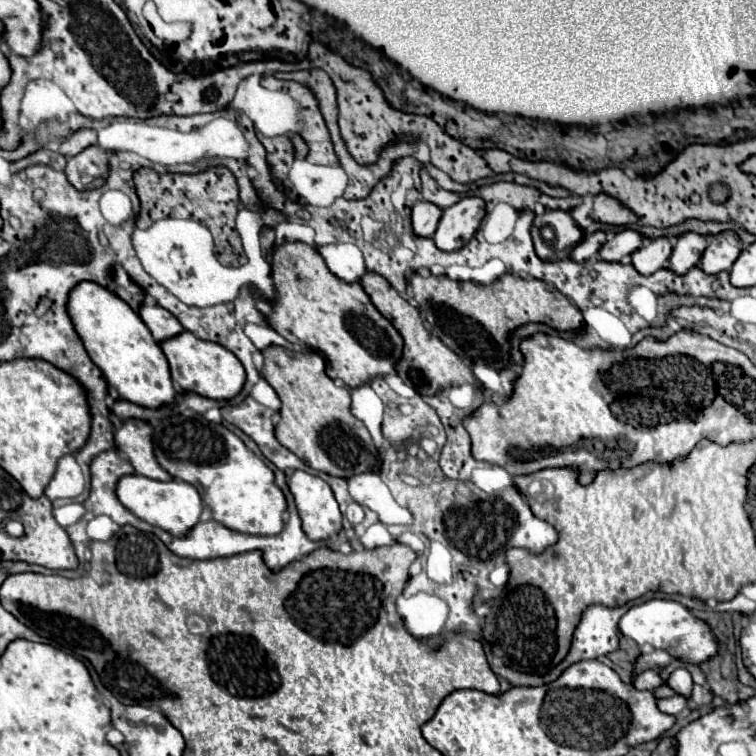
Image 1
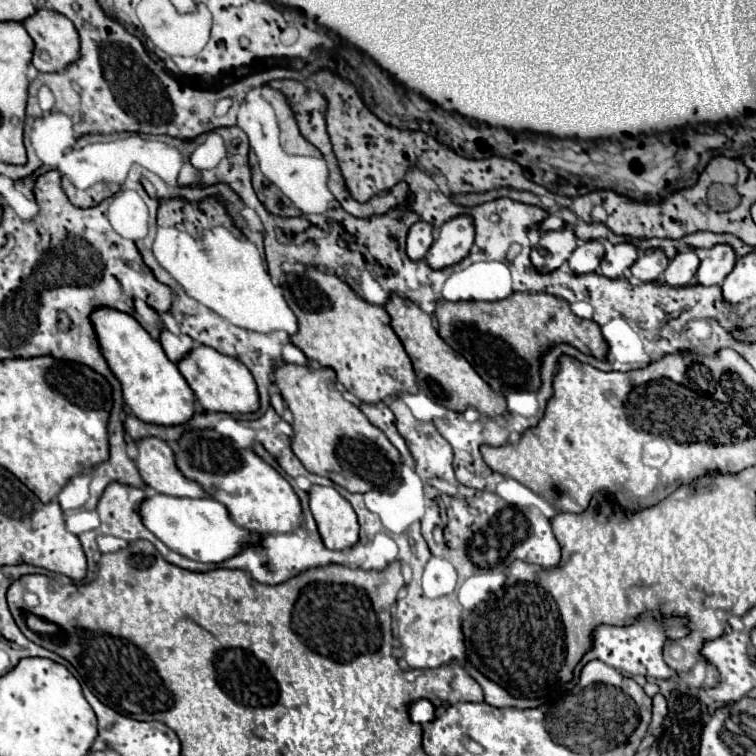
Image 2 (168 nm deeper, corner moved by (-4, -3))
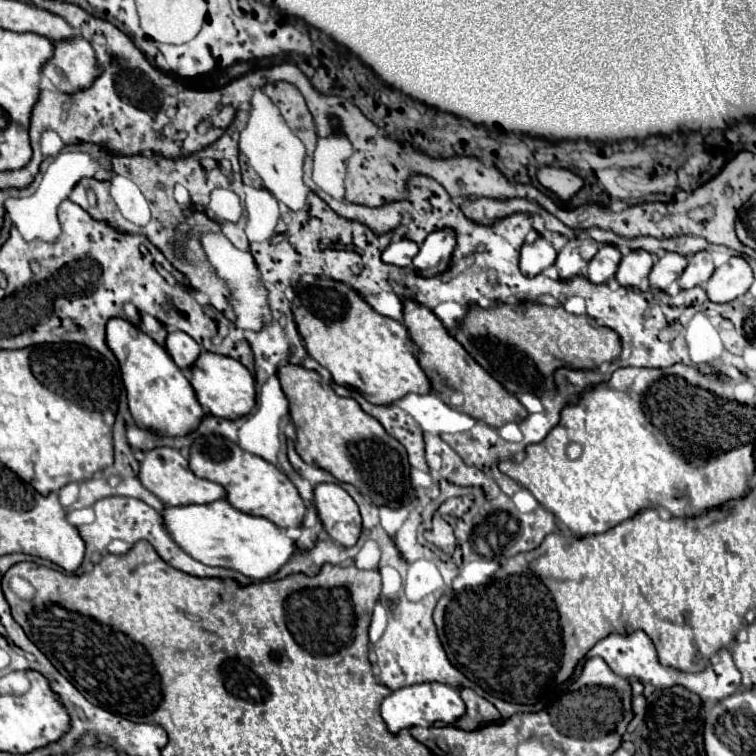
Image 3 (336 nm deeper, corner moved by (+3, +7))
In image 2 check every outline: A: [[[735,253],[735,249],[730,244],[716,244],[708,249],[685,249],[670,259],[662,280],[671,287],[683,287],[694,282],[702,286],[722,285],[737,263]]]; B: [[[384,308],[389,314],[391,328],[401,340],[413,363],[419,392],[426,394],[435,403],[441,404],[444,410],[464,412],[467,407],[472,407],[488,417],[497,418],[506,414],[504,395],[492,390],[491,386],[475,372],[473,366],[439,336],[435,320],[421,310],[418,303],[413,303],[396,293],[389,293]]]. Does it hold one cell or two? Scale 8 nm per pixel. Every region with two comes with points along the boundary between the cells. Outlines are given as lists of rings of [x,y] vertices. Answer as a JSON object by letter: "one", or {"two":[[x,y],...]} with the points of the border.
{"A":{"two":[[696,249],[699,264],[695,272],[695,281]]},"B":"one"}

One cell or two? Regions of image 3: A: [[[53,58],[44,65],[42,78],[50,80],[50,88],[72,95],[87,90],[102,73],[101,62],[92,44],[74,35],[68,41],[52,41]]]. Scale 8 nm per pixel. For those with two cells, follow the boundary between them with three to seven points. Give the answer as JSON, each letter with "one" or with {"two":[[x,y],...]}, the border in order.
{"A":"one"}

